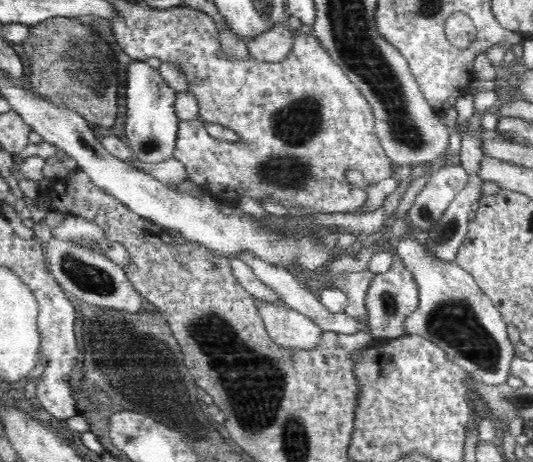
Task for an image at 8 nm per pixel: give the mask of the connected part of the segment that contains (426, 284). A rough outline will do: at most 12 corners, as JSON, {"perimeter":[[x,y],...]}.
{"perimeter":[[398,240],[418,287],[405,336],[489,386],[516,349],[499,308],[456,261]]}

